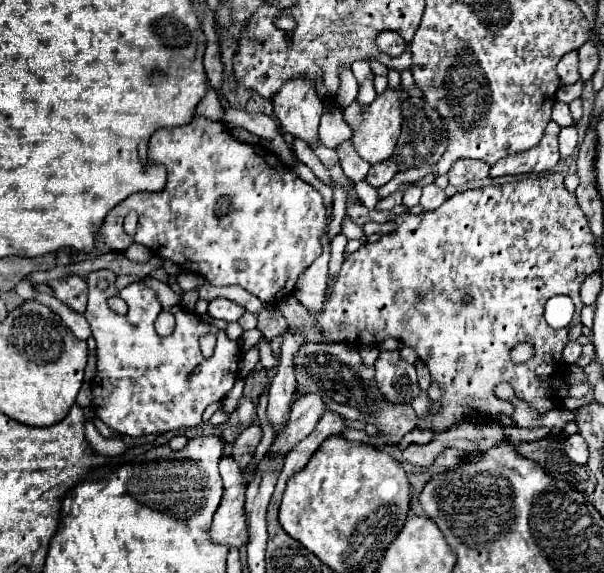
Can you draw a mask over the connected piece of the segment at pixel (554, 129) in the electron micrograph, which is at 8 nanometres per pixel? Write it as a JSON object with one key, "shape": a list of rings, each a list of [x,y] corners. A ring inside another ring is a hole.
{"shape":[[[550,121],[546,131],[544,131],[542,141],[536,147],[532,147],[530,151],[508,155],[508,157],[500,159],[496,165],[492,165],[490,177],[550,171],[560,159],[560,155],[558,155],[558,131],[560,131],[560,125]]]}

